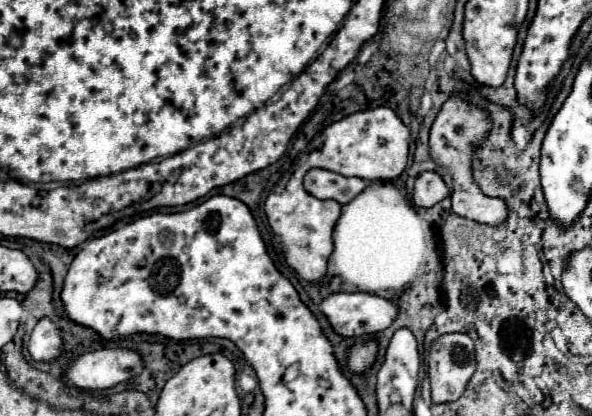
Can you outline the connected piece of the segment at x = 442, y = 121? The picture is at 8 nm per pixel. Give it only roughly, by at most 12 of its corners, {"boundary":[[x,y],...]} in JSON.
{"boundary":[[449,97],[431,125],[429,153],[453,177],[451,209],[501,225],[503,199],[479,191],[473,147],[487,113]]}

